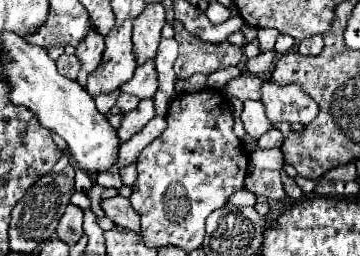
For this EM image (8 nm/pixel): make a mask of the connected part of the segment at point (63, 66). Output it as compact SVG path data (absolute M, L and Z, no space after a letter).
M63 54L63 56L59 56L59 60L57 60L57 68L59 68L59 72L61 72L63 76L75 78L79 64L77 64L77 58L75 58L73 54Z

